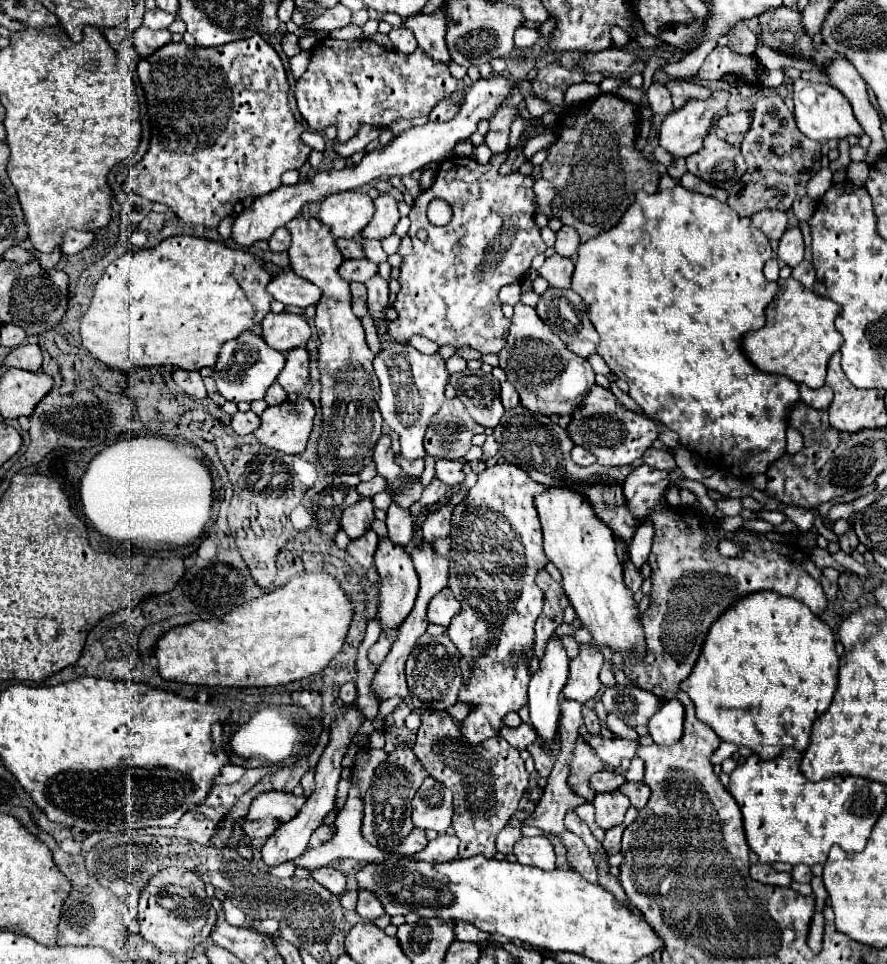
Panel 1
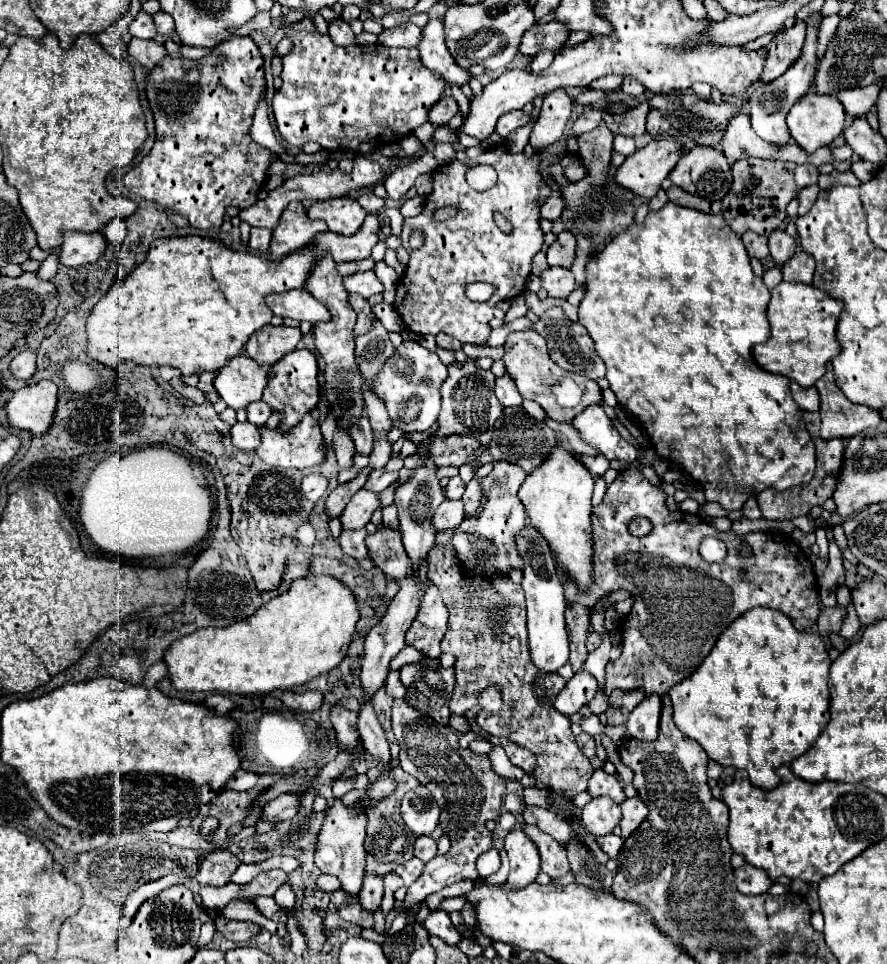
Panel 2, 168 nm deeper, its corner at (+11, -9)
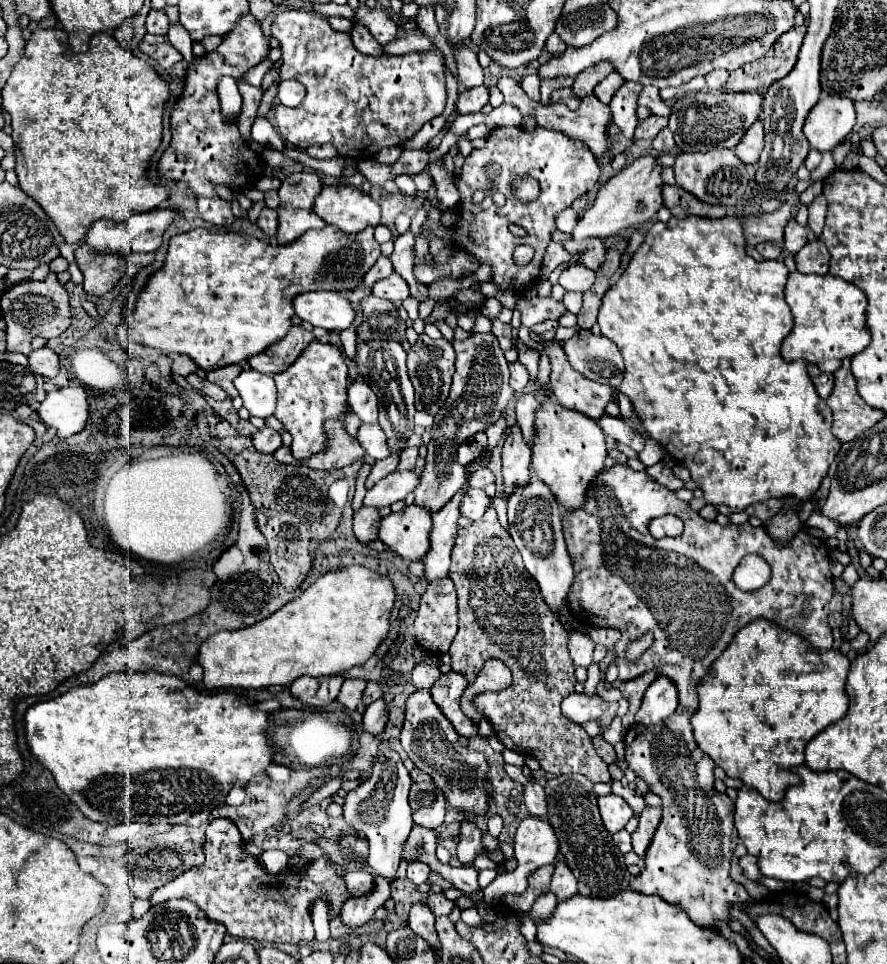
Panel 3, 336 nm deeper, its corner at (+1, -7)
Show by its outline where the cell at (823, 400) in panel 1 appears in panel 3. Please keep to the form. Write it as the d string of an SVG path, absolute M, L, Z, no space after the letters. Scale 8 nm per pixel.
M808 366L808 374L810 374L810 380L812 380L814 388L818 390L818 396L822 400L828 400L830 392L832 392L832 384L834 384L832 374L822 374L816 366Z

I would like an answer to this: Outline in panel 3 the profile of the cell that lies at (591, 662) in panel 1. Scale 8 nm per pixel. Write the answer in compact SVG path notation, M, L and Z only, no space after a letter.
M570 694L562 700L562 714L576 724L584 724L588 720L600 720L604 728L610 726L618 710L618 702L606 702L602 696L588 696L588 694Z

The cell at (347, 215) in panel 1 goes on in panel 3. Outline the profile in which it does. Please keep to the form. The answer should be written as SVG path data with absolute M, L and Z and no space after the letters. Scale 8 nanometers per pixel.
M342 182L324 186L316 198L314 210L326 224L342 228L348 234L380 224L380 206L356 186Z

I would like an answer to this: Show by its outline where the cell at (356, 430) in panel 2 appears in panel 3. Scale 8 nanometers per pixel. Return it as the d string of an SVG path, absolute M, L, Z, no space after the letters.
M366 382L350 384L348 404L364 424L378 424L378 398Z

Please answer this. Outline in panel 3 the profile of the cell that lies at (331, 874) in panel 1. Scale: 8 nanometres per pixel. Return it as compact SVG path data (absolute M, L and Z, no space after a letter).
M356 870L356 872L348 872L344 876L346 888L350 894L368 894L372 890L372 874L368 870Z

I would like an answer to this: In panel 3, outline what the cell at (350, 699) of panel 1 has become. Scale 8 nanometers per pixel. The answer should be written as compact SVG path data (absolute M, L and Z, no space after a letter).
M368 684L366 690L364 690L364 694L362 694L362 702L364 702L364 706L372 704L372 702L378 700L378 698L382 698L382 690L380 690L376 684Z

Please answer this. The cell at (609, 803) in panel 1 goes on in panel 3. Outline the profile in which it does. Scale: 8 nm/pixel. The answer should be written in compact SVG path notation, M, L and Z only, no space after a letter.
M616 794L600 796L598 798L598 808L600 808L602 822L604 822L604 826L610 834L622 830L628 824L628 820L634 816L630 806L626 806L626 802Z

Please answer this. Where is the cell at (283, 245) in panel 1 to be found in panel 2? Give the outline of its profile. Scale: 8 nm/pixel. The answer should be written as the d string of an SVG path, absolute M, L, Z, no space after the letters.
M252 228L250 230L250 240L248 240L248 246L252 250L258 250L258 252L268 252L270 248L270 238L272 238L272 232L268 232L266 228Z

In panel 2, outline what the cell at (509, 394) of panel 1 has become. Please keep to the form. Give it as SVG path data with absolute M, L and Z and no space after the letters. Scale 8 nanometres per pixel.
M508 374L496 378L496 396L502 402L502 406L522 404L522 396L520 396L520 392L516 392L516 384L512 384L512 376L508 376Z

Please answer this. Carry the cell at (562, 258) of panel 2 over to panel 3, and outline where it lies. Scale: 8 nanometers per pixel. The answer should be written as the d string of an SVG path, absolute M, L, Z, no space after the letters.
M586 238L584 242L568 240L564 244L564 248L572 256L570 264L578 262L582 266L588 266L590 270L596 270L602 264L602 258L604 258L604 252L606 252L604 242L598 240L598 238Z

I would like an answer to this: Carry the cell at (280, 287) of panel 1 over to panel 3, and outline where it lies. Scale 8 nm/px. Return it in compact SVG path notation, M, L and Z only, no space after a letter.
M306 292L294 298L296 316L326 330L344 330L354 320L350 302L338 292Z

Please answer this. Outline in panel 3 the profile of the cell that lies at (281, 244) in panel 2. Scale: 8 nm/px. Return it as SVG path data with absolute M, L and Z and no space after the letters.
M294 172L284 176L278 196L282 206L278 208L278 234L280 246L300 238L310 228L322 228L326 222L314 212L314 200L322 190L322 182L316 174Z

